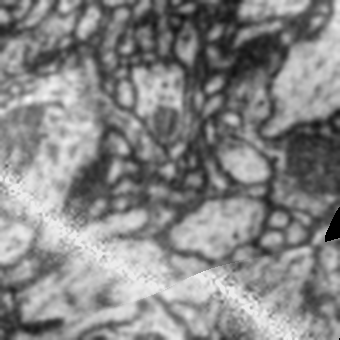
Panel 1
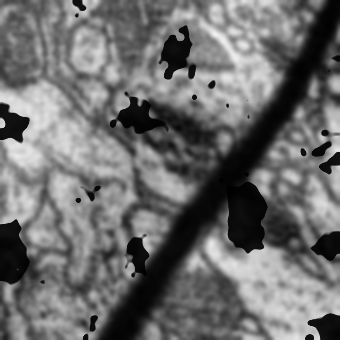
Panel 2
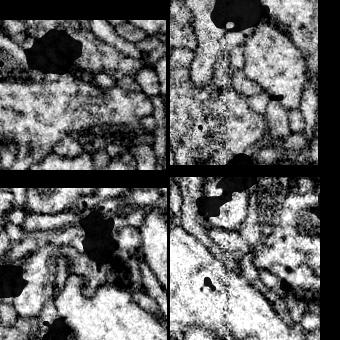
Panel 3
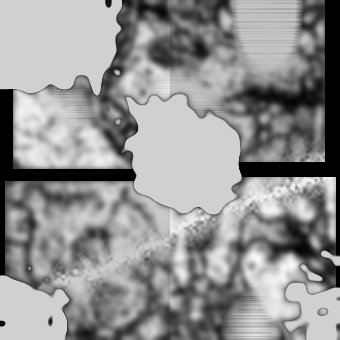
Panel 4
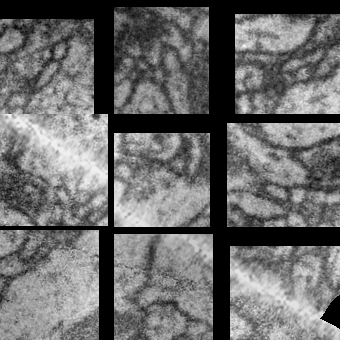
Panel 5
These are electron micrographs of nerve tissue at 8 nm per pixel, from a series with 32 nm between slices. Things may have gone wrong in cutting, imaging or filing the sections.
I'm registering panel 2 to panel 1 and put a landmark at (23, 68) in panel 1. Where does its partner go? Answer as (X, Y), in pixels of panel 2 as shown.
(266, 37)

